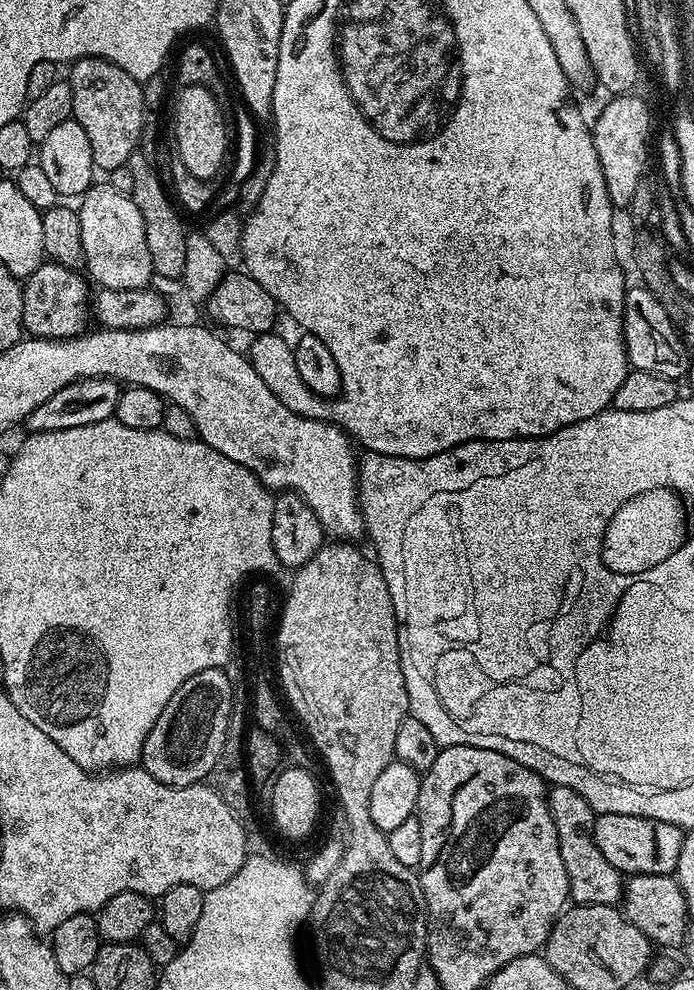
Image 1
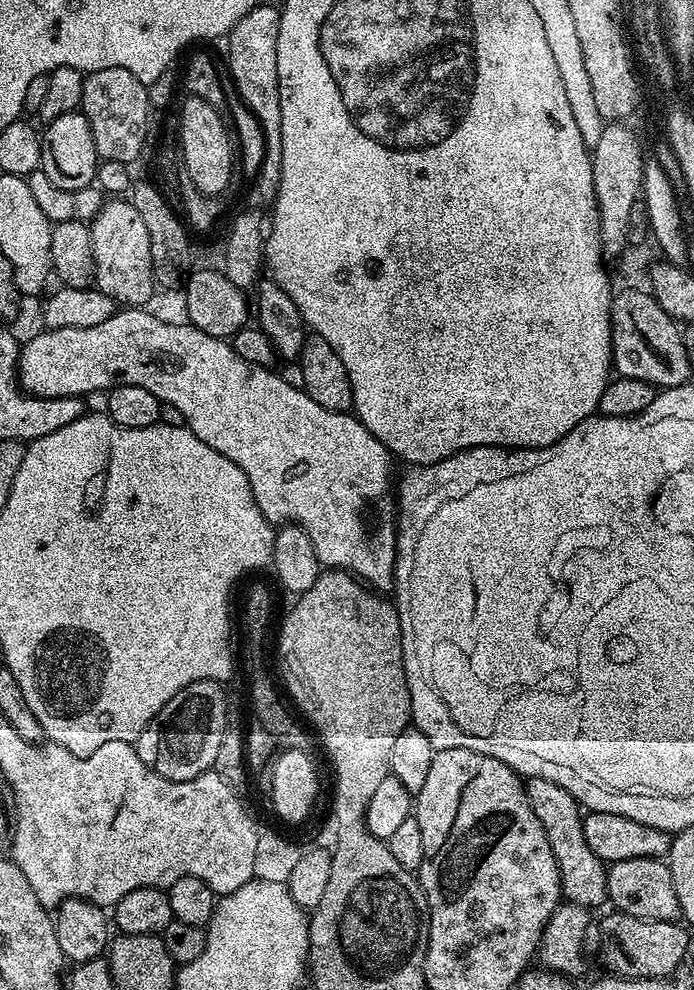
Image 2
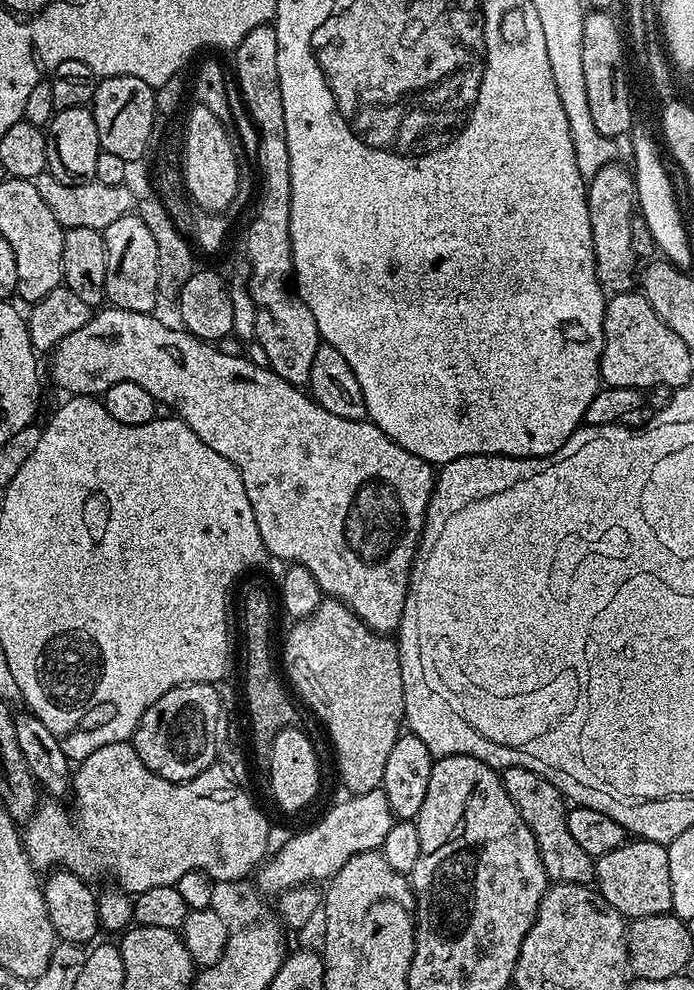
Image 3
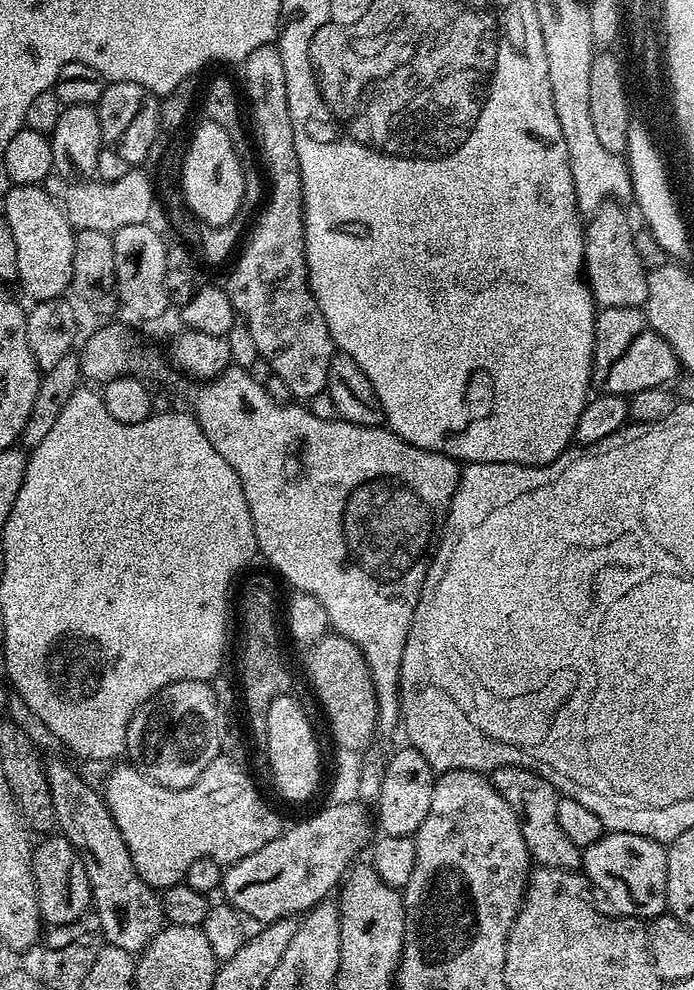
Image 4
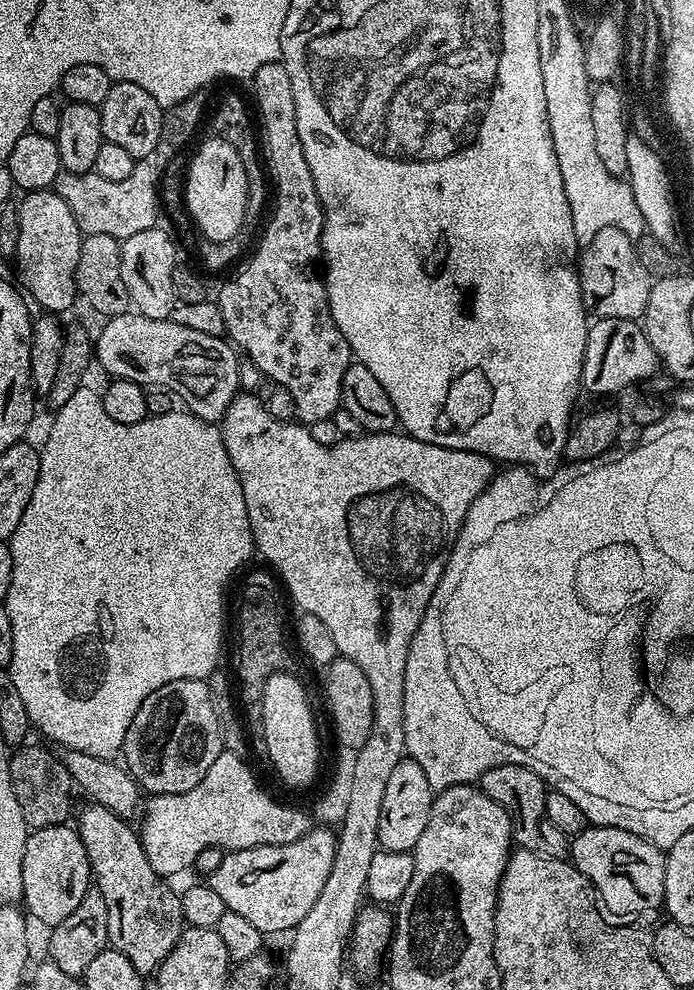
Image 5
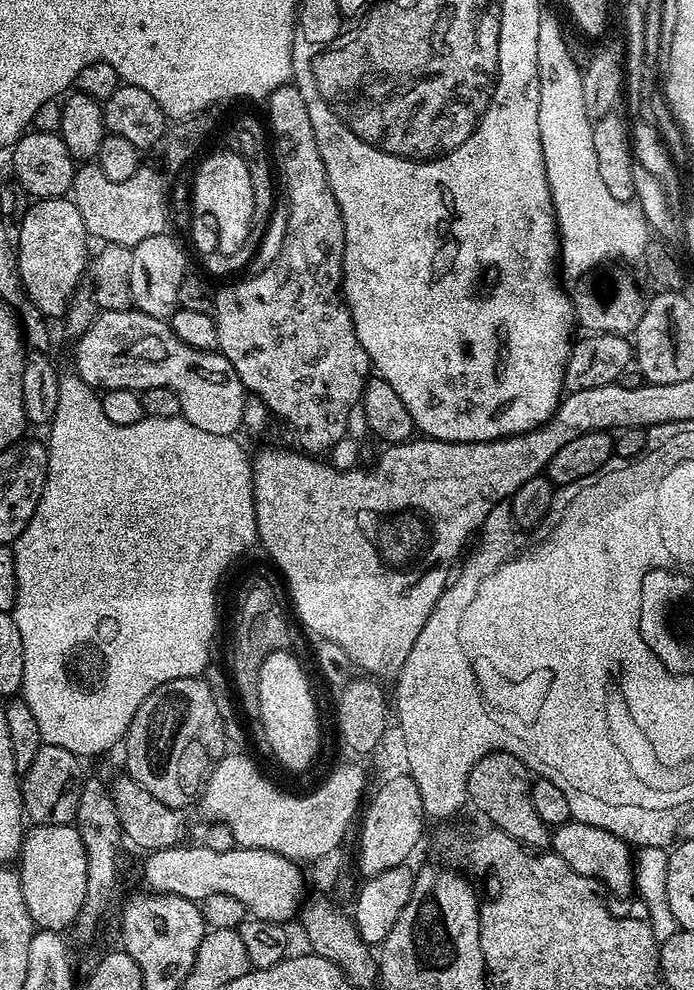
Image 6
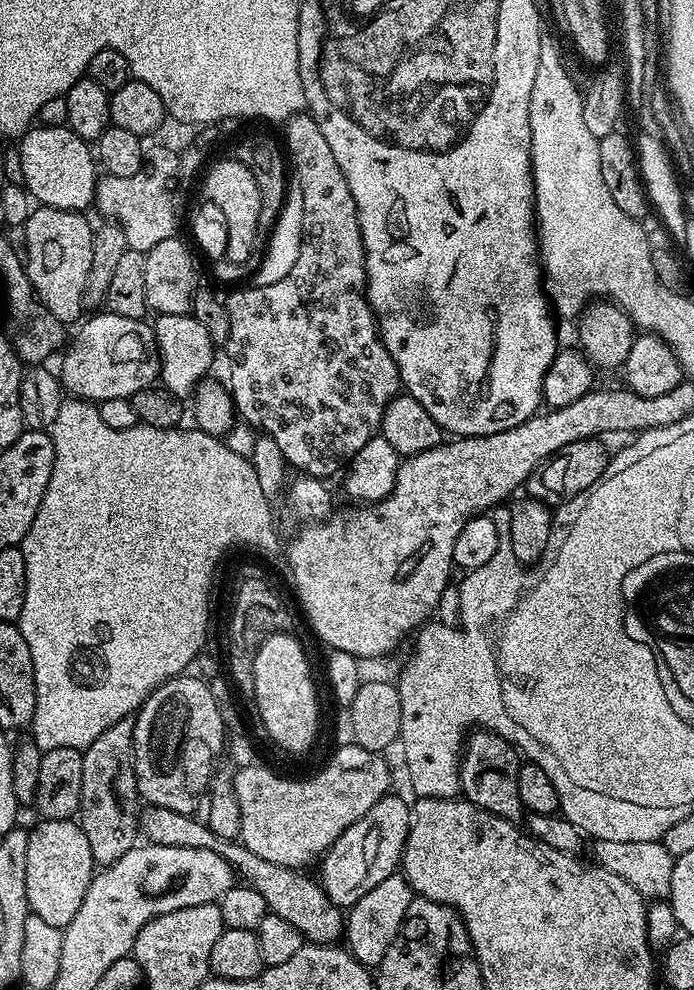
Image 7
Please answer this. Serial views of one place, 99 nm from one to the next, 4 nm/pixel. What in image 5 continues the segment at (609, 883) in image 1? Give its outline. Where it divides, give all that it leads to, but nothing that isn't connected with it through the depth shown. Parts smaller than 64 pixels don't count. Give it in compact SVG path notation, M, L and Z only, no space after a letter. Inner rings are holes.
M493 764L480 775L478 787L512 817L512 838L519 847L557 858L563 857L569 851L569 837L562 830L558 830L558 826L550 822L550 818L546 818L549 789L542 777L534 774L534 770L521 764Z

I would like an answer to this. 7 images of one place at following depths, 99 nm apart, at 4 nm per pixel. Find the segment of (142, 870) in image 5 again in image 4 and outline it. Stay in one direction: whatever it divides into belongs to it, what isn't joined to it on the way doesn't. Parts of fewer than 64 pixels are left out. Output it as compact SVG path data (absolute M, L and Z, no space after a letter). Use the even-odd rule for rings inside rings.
M52 758L44 764L44 777L50 786L50 799L54 801L55 827L59 835L76 847L92 887L94 915L100 920L100 929L108 944L139 954L165 927L164 906L157 889L148 885L138 874L130 858L124 836L118 830L103 795L96 792L68 764Z

